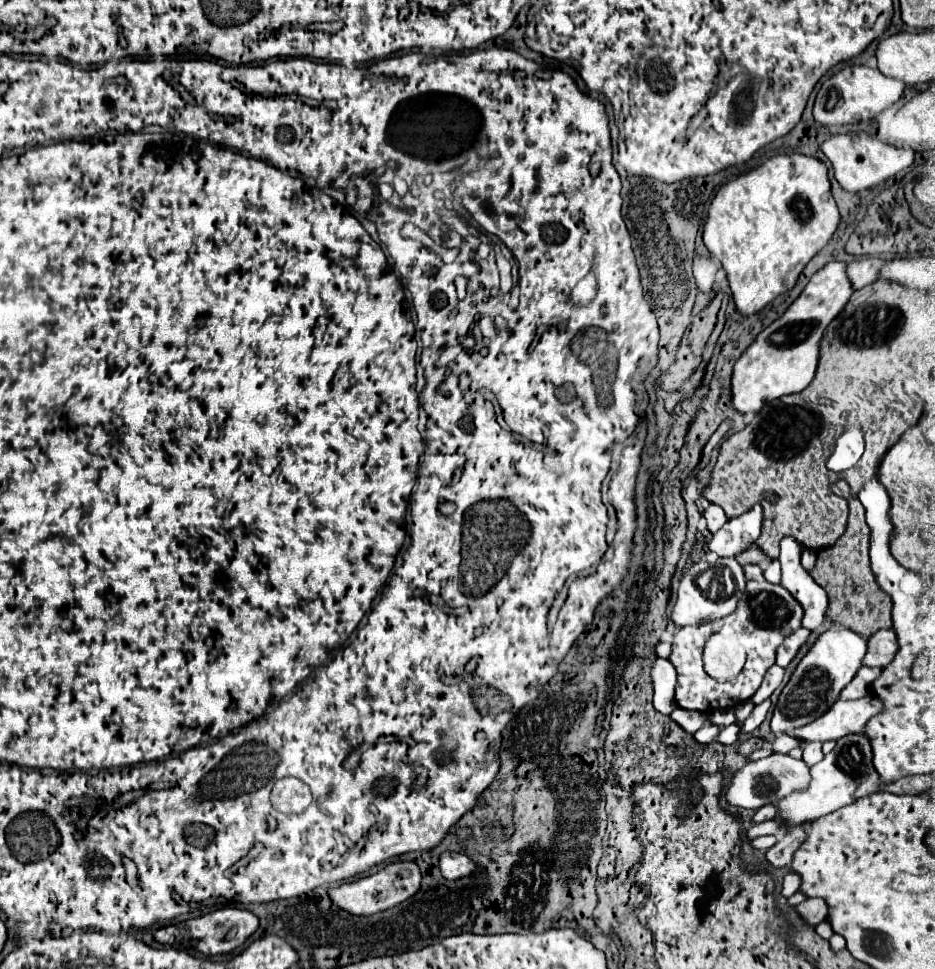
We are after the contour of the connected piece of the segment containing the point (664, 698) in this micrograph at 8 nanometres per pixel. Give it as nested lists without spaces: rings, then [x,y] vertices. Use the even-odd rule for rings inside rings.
[[[658,658],[652,666],[652,682],[654,682],[654,708],[662,714],[670,714],[674,704],[674,686],[676,686],[676,672],[670,660]]]

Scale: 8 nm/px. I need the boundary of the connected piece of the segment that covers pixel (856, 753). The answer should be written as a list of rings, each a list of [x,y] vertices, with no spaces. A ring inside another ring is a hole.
[[[854,734],[854,736],[842,736],[842,740],[836,742],[834,750],[824,756],[822,762],[814,764],[810,768],[812,772],[812,782],[806,790],[794,792],[780,800],[778,806],[778,818],[782,818],[788,826],[798,826],[802,822],[812,822],[818,820],[820,816],[826,816],[862,796],[868,796],[882,788],[878,772],[874,770],[872,764],[872,750],[870,750],[870,740],[866,740],[864,734]]]

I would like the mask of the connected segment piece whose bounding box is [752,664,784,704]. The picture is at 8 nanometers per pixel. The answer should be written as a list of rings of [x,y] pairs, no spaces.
[[[774,664],[774,666],[766,672],[764,682],[762,682],[762,686],[758,688],[758,692],[752,696],[754,704],[760,704],[760,702],[766,700],[768,696],[772,696],[772,692],[782,684],[782,678],[784,678],[784,668],[780,668],[780,666]]]

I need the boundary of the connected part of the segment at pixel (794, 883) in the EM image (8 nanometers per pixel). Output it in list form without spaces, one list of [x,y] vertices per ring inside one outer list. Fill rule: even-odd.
[[[790,870],[788,874],[786,874],[786,878],[784,878],[784,884],[782,884],[782,894],[786,896],[786,898],[790,898],[798,888],[800,888],[800,884],[802,884],[802,878],[800,878],[800,874],[798,872],[794,872],[794,870]]]

